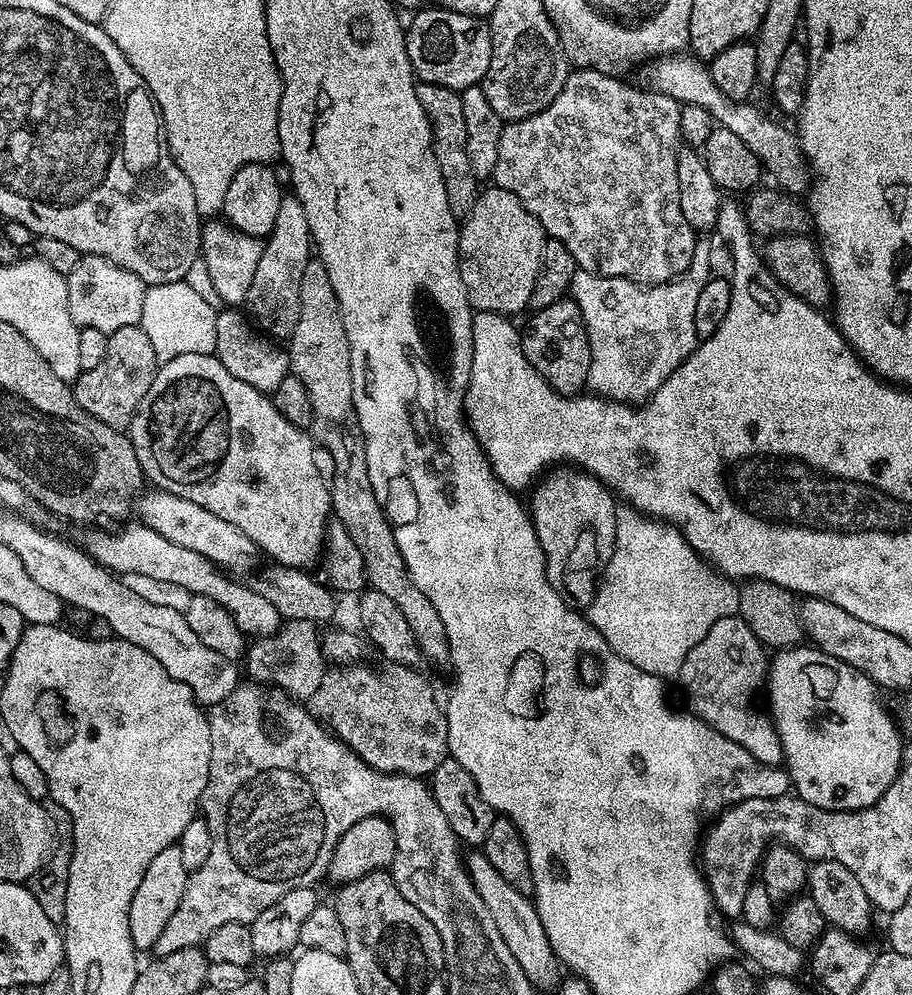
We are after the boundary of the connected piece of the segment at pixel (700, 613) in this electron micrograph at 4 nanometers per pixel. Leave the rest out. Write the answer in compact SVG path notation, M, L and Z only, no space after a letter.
M631 506L616 510L616 548L606 566L596 597L586 609L586 618L606 638L622 658L634 662L638 670L661 678L679 677L686 654L706 638L714 622L737 613L732 608L732 592L737 588L729 577L712 567L705 557L684 541L672 525L645 516Z

